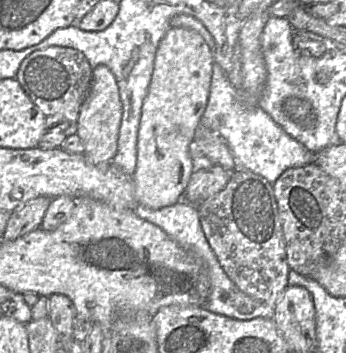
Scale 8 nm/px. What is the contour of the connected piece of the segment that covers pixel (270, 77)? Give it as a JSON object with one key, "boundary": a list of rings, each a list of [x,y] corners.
{"boundary":[[[271,16],[268,19],[261,35],[261,49],[267,69],[267,80],[263,91],[258,99],[257,106],[261,108],[265,113],[267,113],[278,125],[280,125],[280,122],[277,121],[273,116],[272,107],[274,107],[274,104],[277,104],[278,107],[278,101],[281,98],[291,98],[301,95],[301,68],[299,67],[299,57],[313,56],[306,49],[304,49],[303,52],[297,50],[293,44],[293,36],[294,28],[291,26],[289,20],[286,17],[279,18],[274,16]]]}

